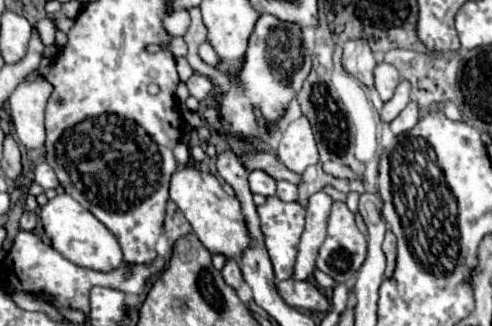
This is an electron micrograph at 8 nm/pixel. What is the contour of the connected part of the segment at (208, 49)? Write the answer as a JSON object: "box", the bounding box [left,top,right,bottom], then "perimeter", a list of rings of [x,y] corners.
{"box":[198,41,218,67],"perimeter":[[[208,41],[200,45],[198,53],[200,53],[200,59],[202,59],[204,63],[208,63],[208,65],[212,65],[212,67],[218,65],[218,57],[216,57],[216,53],[214,53],[214,49],[212,49],[212,45],[210,45]]]}

